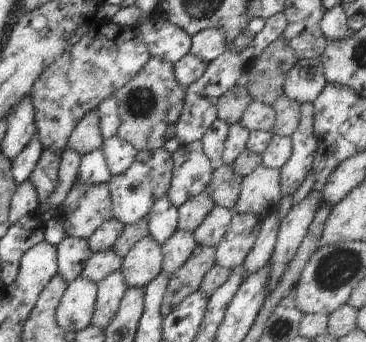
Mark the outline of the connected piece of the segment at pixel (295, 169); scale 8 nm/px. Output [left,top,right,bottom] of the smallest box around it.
[280,103,316,196]

